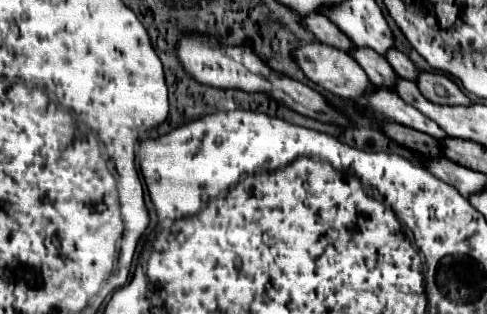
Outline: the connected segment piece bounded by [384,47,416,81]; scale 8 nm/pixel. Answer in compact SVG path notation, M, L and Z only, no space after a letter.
M392 47L384 57L386 57L386 61L394 67L396 75L400 75L400 77L404 77L404 79L410 79L410 81L416 79L416 67L414 67L414 63L408 59L408 55L404 55L404 53L400 53L398 49Z

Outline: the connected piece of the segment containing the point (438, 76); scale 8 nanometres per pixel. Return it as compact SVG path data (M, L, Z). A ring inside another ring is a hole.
M418 69L416 85L420 93L438 105L470 105L470 99L460 91L460 87L444 73L430 73Z

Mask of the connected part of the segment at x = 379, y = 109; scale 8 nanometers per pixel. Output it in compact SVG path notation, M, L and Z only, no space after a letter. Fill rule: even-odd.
M374 87L374 95L366 95L364 99L376 113L386 115L392 121L398 121L406 127L412 127L416 131L422 131L426 135L432 135L434 139L446 137L446 133L428 117L424 117L420 111L410 107L400 99L396 91L386 91L386 87Z

